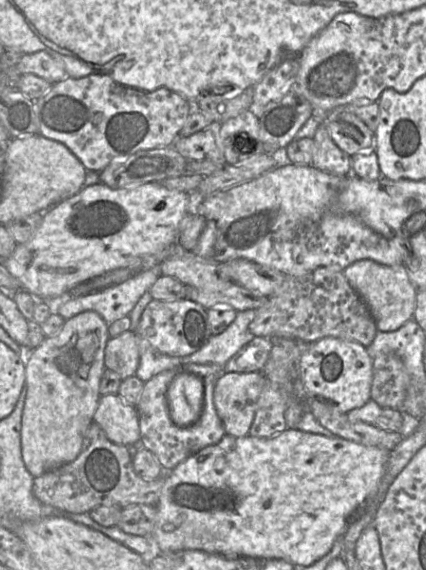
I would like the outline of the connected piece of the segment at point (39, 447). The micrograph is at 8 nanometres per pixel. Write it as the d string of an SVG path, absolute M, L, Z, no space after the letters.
M94 311L65 321L55 335L30 350L25 366L27 392L22 414L21 453L35 478L74 461L80 454L100 399L99 385L105 364L108 325Z

